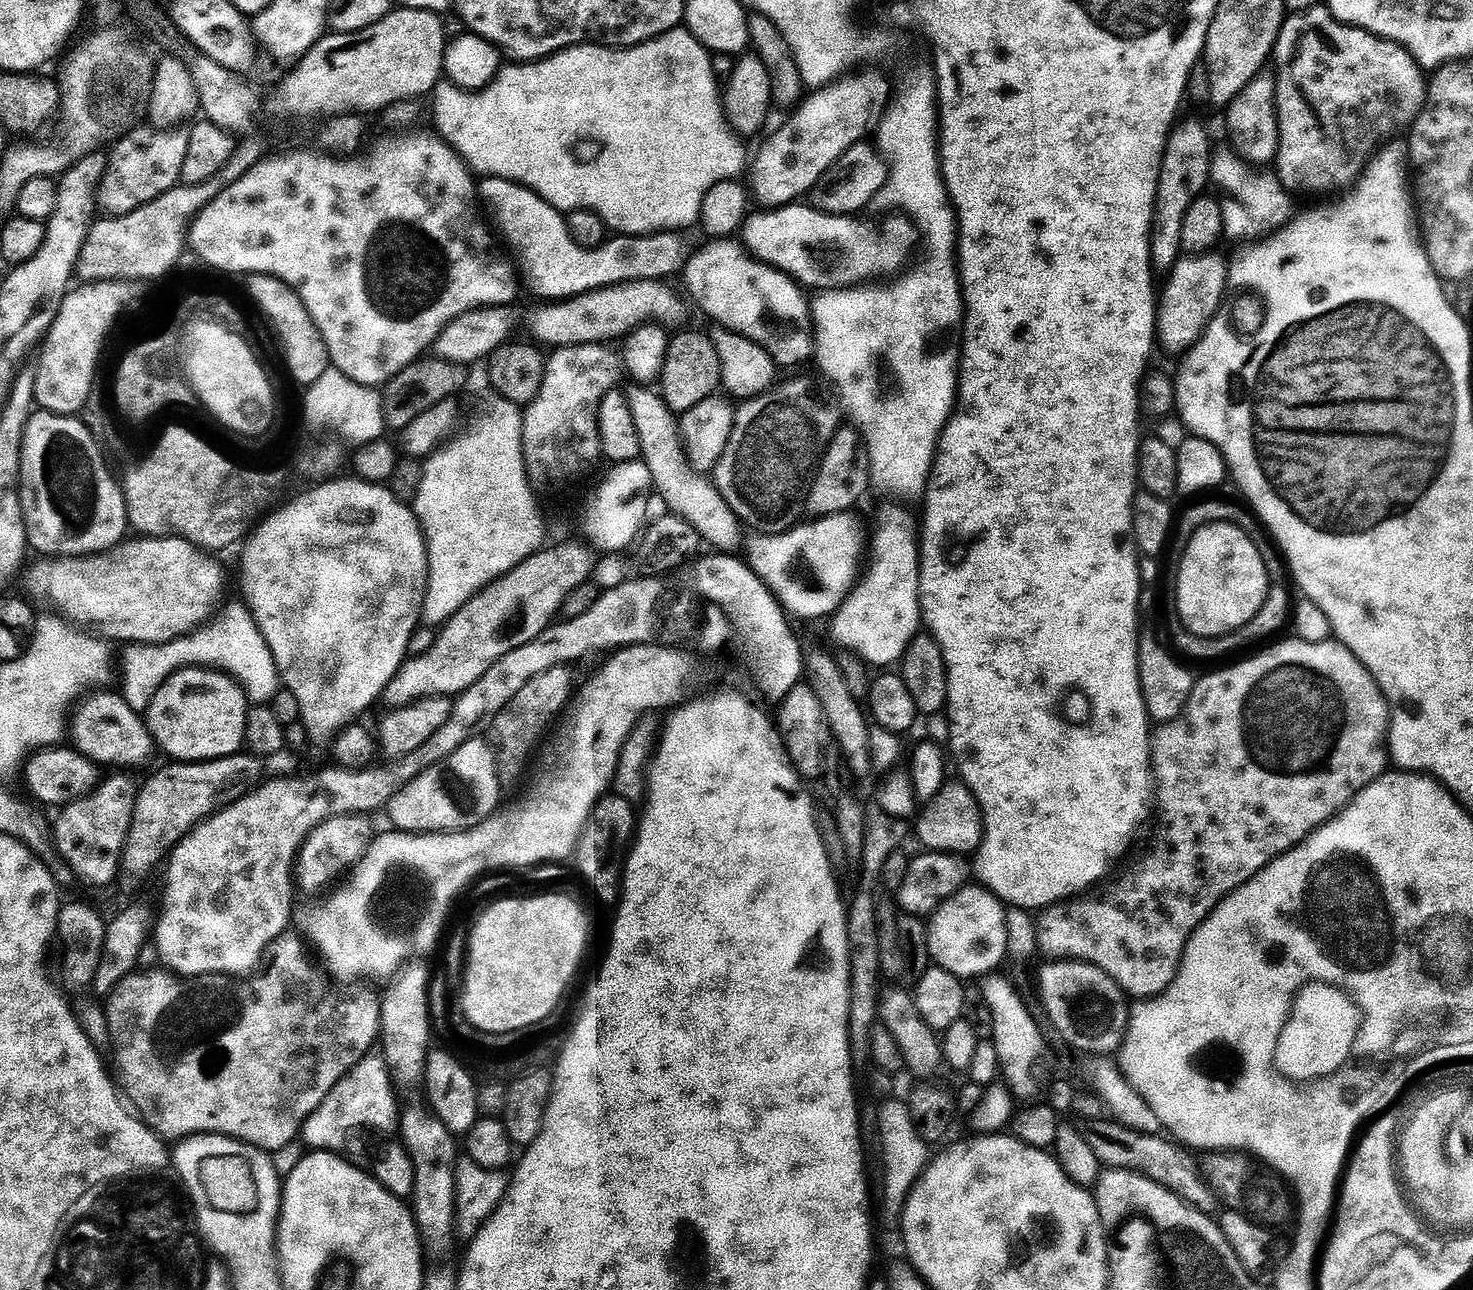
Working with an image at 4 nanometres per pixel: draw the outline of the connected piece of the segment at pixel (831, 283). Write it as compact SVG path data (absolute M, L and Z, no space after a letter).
M804 202L763 211L745 219L743 247L763 264L785 272L808 290L854 288L875 281L875 276L895 277L918 239L918 229L908 218L892 220L885 232L879 232L870 221L860 220L864 218L820 212Z

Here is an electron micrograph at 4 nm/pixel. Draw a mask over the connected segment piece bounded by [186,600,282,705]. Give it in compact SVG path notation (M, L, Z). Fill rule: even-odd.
M238 600L231 601L229 605L227 618L220 622L220 626L214 626L208 632L198 631L186 642L186 666L203 668L217 666L224 670L226 665L234 662L234 670L238 672L237 680L246 680L244 688L249 703L267 705L282 686L273 652L247 605Z

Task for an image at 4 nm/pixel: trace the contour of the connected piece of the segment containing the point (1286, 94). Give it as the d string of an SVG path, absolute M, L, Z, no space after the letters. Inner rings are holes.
M1320 6L1309 8L1303 14L1289 15L1284 21L1283 31L1286 35L1283 37L1282 44L1285 44L1284 52L1288 55L1288 61L1281 66L1281 78L1279 76L1278 80L1280 144L1277 146L1274 172L1280 177L1281 183L1284 184L1288 192L1292 194L1297 194L1297 192L1343 193L1355 185L1367 168L1369 160L1384 147L1386 142L1399 137L1403 128L1404 131L1411 129L1412 125L1416 123L1421 110L1428 103L1428 80L1425 69L1421 68L1411 54L1400 44L1394 43L1393 40L1383 40L1380 36L1375 36L1373 32L1353 28L1351 24L1343 24L1331 12Z

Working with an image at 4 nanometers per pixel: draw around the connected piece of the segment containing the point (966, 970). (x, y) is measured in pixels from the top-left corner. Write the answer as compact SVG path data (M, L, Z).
M967 886L953 894L948 900L941 902L940 907L931 914L928 926L928 954L931 963L938 968L944 968L950 974L967 978L977 976L983 978L995 973L996 968L1008 956L1006 932L1006 905L999 900L991 890L983 886Z

